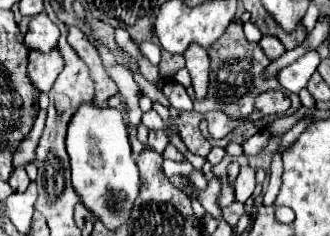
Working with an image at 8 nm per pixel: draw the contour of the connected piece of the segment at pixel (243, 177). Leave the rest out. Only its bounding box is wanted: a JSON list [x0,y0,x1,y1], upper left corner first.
[234,168,256,202]

